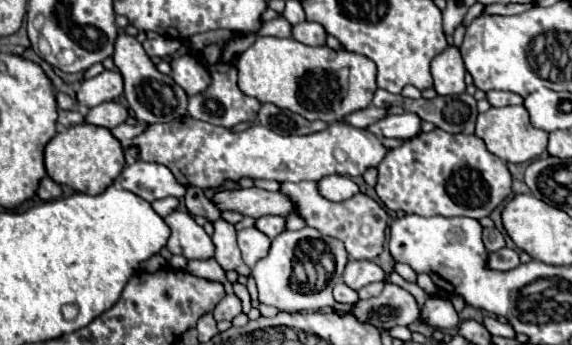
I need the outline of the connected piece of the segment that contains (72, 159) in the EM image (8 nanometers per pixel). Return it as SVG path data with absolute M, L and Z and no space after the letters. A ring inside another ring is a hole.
M77 124L67 128L63 134L57 134L45 146L45 170L51 180L57 184L71 186L75 192L101 194L125 166L125 152L119 140L111 136L107 128L93 124Z

